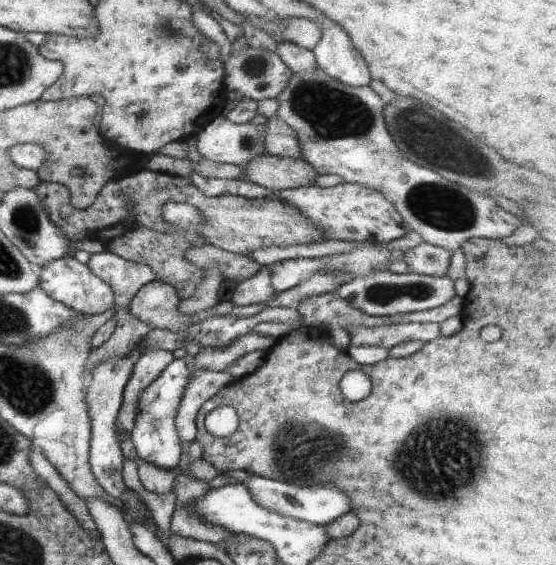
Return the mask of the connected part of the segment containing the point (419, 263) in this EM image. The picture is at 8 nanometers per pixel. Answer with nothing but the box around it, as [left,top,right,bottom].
[402,243,451,277]

